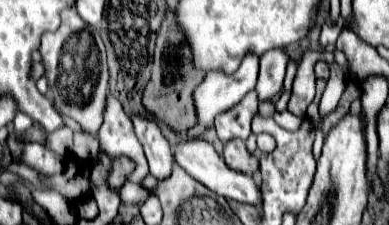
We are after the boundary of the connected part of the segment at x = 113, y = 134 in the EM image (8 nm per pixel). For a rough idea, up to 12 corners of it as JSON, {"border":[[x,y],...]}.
{"border":[[106,99],[100,149],[136,161],[128,181],[142,183],[148,163],[130,117]]}

